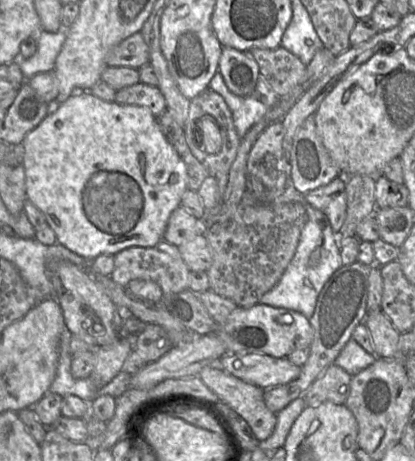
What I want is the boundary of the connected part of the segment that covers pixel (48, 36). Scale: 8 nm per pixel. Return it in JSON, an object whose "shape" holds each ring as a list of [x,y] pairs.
{"shape":[[[41,29],[37,34],[38,49],[30,58],[18,58],[18,63],[25,77],[30,79],[37,73],[53,71],[57,56],[66,40],[66,30],[48,32]]]}

